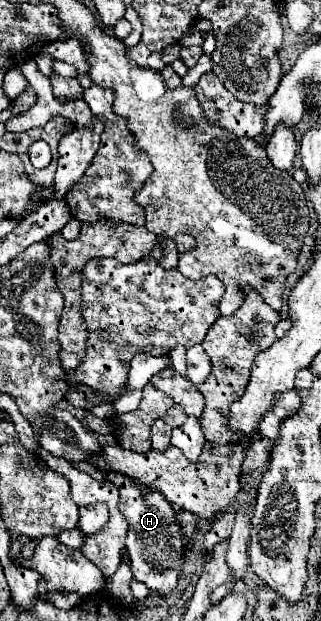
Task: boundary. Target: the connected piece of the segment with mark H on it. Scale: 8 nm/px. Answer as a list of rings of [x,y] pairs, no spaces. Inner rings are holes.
[[[108,473],[108,479],[118,485],[120,489],[120,513],[128,521],[128,539],[126,549],[130,553],[131,571],[133,578],[148,587],[148,597],[142,601],[142,605],[148,605],[148,599],[152,595],[168,597],[178,583],[182,565],[184,565],[184,543],[182,543],[182,531],[174,521],[174,509],[172,505],[160,495],[160,491],[150,489],[148,497],[140,495],[140,487],[132,483],[130,477],[122,473]],[[160,545],[160,549],[158,549]],[[162,545],[168,545],[162,549]],[[154,575],[154,577],[152,577]]]

